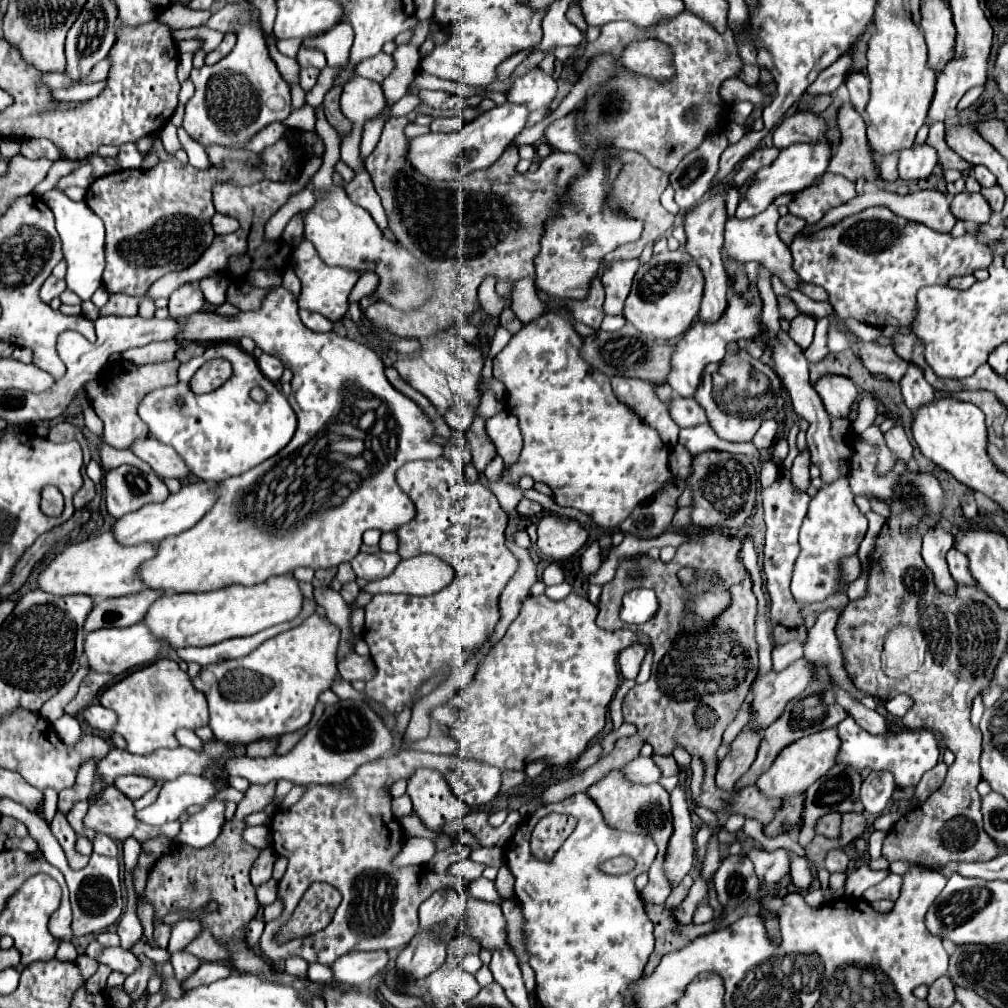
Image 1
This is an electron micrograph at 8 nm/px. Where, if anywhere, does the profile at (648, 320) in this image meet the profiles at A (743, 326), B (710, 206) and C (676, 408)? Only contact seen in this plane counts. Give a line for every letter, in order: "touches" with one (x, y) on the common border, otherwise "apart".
A: touches (686, 331)
B: touches (703, 275)
C: apart

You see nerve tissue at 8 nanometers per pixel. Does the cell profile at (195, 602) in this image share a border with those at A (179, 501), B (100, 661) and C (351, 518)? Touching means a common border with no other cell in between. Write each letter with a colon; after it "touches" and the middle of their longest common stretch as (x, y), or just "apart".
A: apart
B: touches (155, 636)
C: touches (228, 585)

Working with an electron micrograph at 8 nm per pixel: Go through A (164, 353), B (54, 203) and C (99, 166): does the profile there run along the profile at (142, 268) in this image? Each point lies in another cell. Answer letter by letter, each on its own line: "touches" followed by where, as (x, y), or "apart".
A: apart
B: touches (104, 237)
C: touches (106, 174)

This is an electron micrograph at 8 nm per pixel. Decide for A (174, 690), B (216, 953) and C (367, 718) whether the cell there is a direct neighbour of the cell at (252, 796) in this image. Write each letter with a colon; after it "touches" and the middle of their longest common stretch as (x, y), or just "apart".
A: apart
B: touches (219, 939)
C: touches (263, 783)

